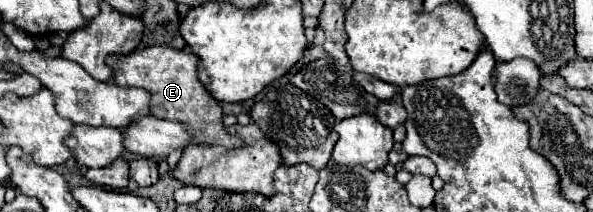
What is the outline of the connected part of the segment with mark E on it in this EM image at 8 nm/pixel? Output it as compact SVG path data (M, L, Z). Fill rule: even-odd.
M167 45L145 47L143 51L133 51L127 57L109 57L109 65L115 69L115 83L123 87L143 87L151 93L151 111L159 119L179 121L189 127L193 141L205 145L223 145L227 149L245 145L239 137L231 135L223 125L223 109L215 97L201 87L199 81L199 59L189 49L177 51Z

